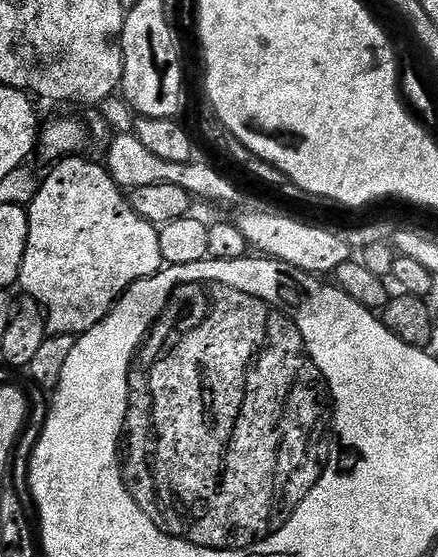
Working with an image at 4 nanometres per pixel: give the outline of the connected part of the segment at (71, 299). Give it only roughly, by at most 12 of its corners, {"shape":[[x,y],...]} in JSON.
{"shape":[[58,160],[18,286],[80,336],[165,264],[102,162]]}

